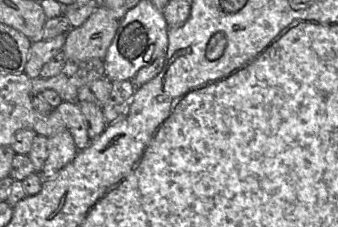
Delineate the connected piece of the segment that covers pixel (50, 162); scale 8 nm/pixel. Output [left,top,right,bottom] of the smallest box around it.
[40,129,77,179]

